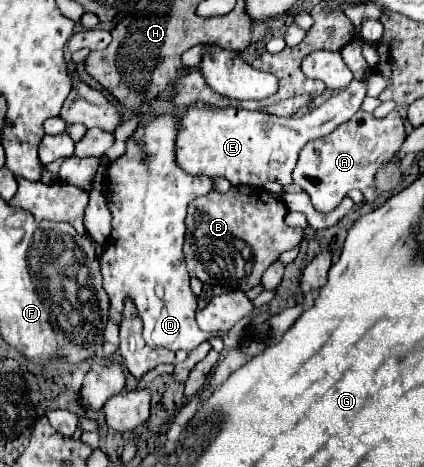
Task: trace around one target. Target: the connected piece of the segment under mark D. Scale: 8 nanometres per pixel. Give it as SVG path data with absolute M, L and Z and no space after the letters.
M170 114L158 116L146 128L138 128L134 136L128 138L126 142L126 154L110 164L108 168L110 184L106 184L106 202L112 212L112 234L110 234L108 248L100 258L100 266L102 266L104 290L110 296L110 320L120 322L124 300L132 298L144 322L144 340L148 342L148 346L168 348L172 352L176 350L190 352L211 337L220 339L223 337L222 334L200 330L194 320L196 294L190 290L190 276L182 252L184 234L186 234L184 218L186 218L188 204L194 198L212 192L214 182L212 178L192 178L190 174L184 174L184 170L176 166L174 138L176 138L176 118Z

